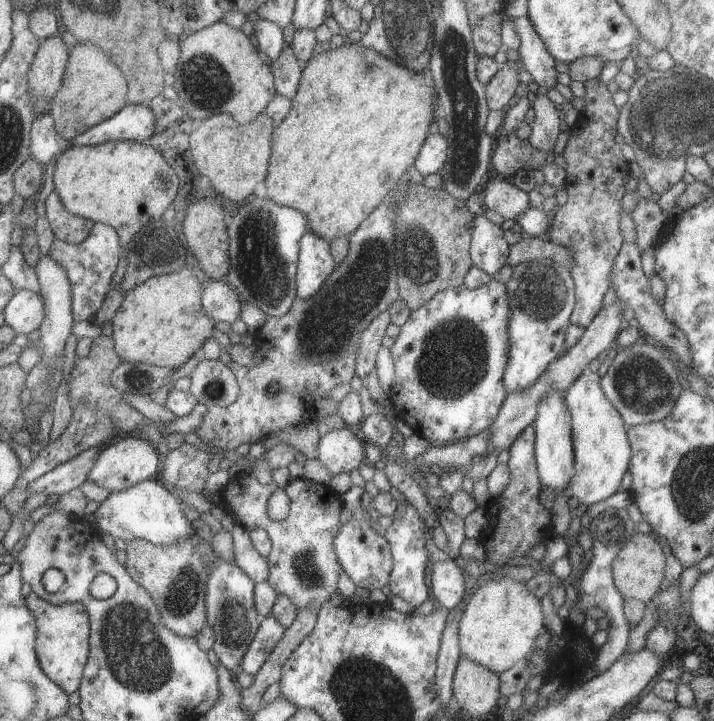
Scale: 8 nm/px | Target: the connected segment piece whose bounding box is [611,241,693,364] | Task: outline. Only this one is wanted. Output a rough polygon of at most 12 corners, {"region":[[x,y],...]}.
{"region":[[624,241],[612,269],[618,299],[649,340],[690,364],[688,337],[652,296],[641,250]]}

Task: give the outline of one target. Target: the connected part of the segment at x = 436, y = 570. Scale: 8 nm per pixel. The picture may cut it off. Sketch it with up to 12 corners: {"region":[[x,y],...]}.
{"region":[[454,559],[432,564],[434,600],[462,602],[465,578]]}

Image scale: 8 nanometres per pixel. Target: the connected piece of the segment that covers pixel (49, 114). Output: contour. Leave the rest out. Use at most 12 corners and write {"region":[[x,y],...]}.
{"region":[[53,109],[35,120],[33,156],[44,166],[67,151]]}

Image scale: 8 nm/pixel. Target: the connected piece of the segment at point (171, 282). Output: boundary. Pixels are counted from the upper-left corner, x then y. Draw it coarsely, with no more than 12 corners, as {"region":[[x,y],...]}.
{"region":[[189,270],[129,290],[113,320],[124,361],[176,370],[218,321]]}

